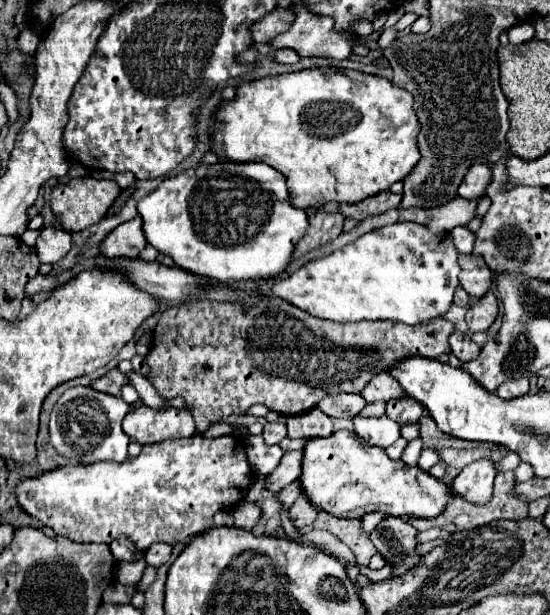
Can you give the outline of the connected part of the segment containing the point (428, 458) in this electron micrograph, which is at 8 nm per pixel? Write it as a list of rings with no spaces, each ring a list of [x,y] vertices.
[[[422,450],[420,460],[418,460],[418,468],[428,470],[428,468],[434,466],[436,462],[438,462],[438,454],[436,454],[436,450]]]

